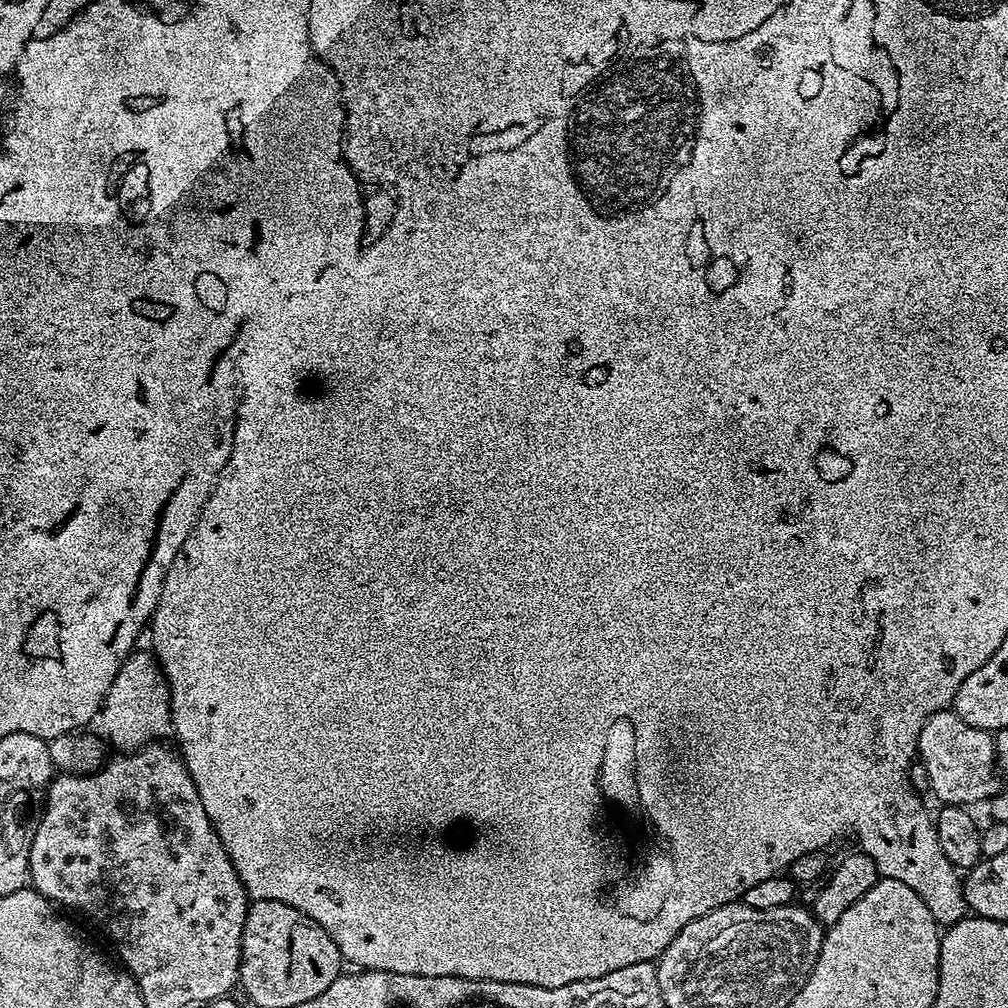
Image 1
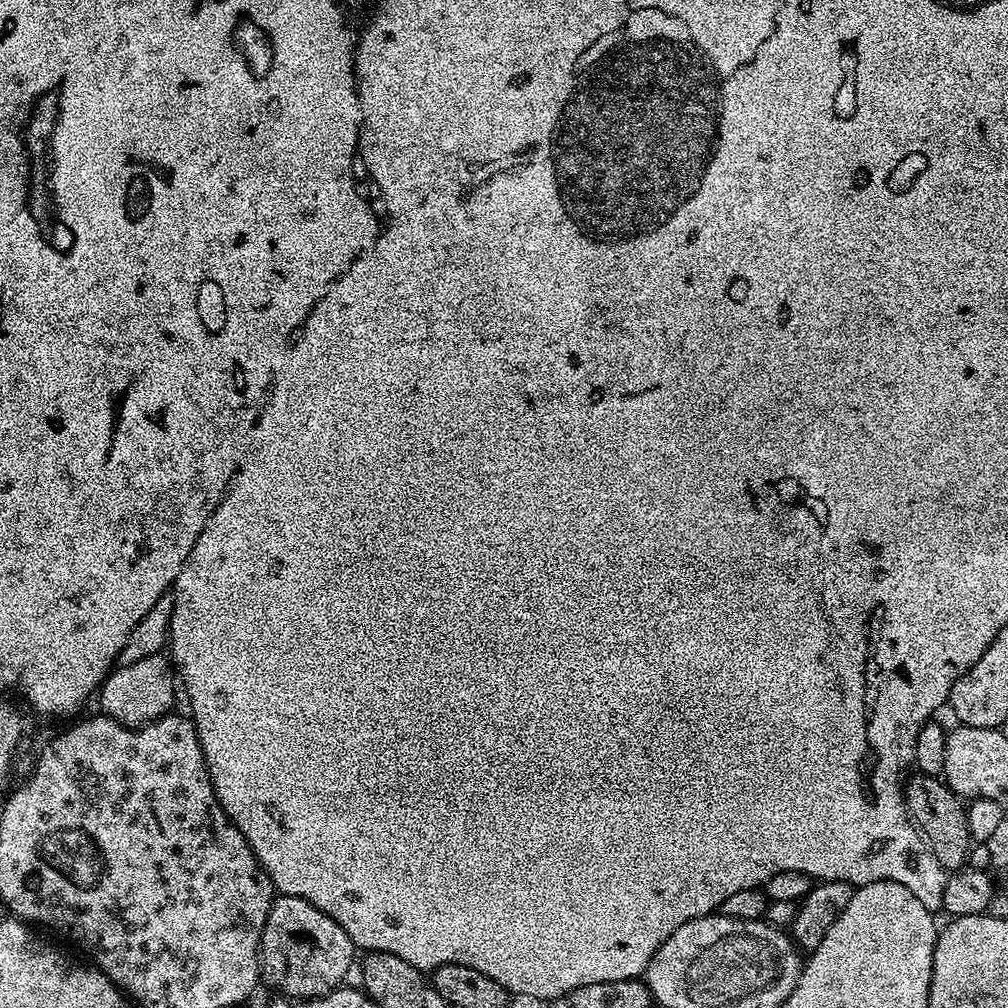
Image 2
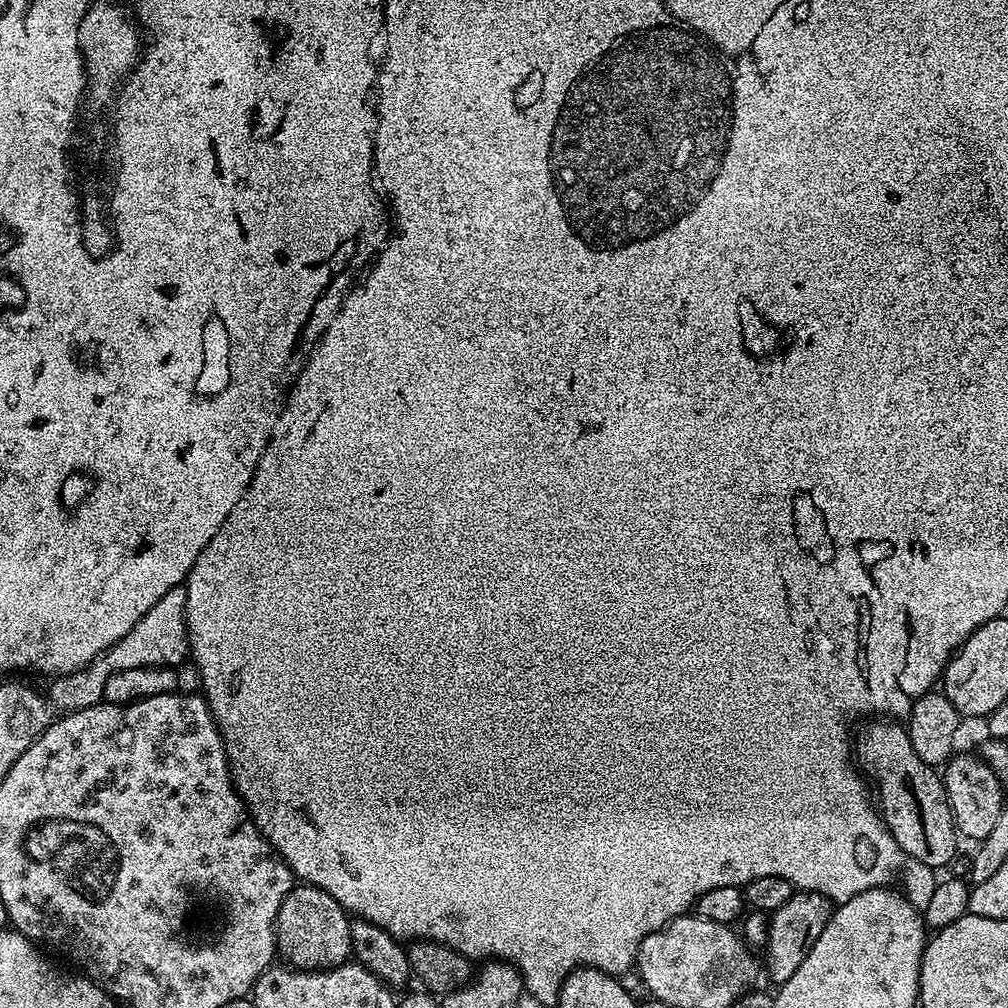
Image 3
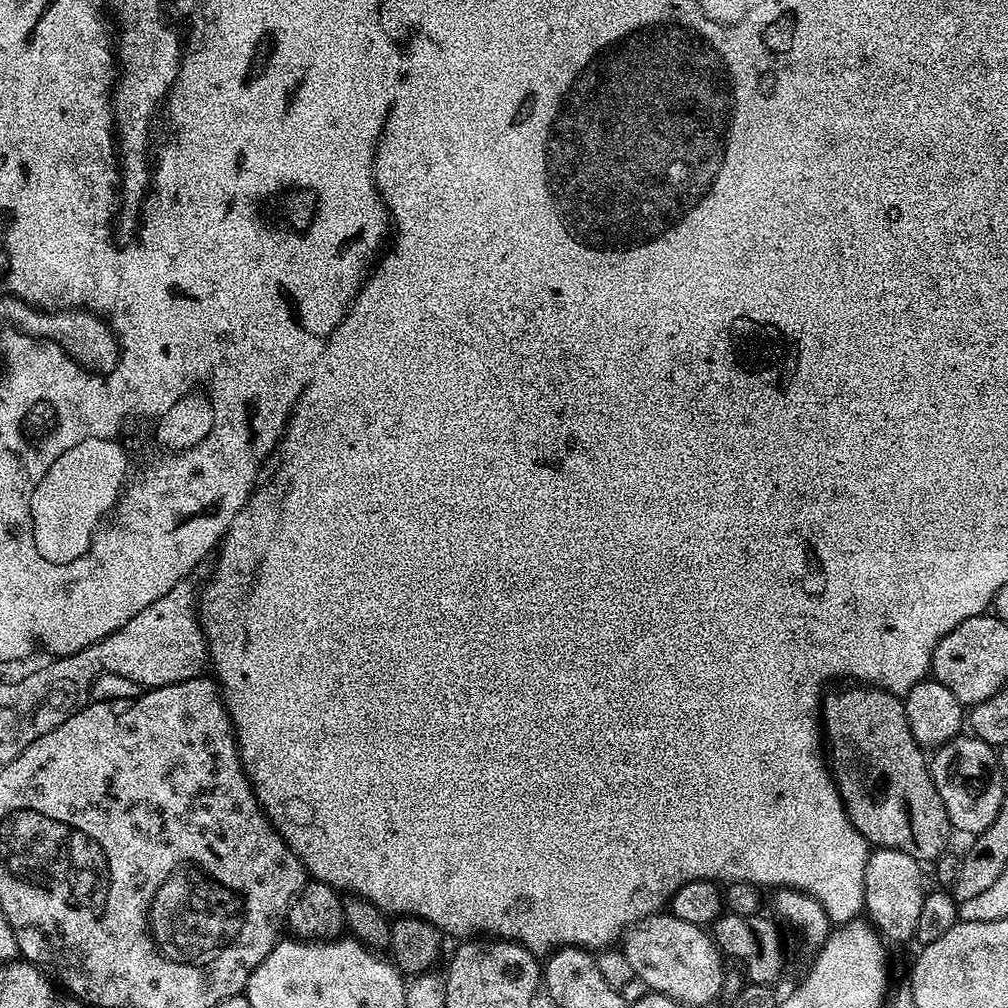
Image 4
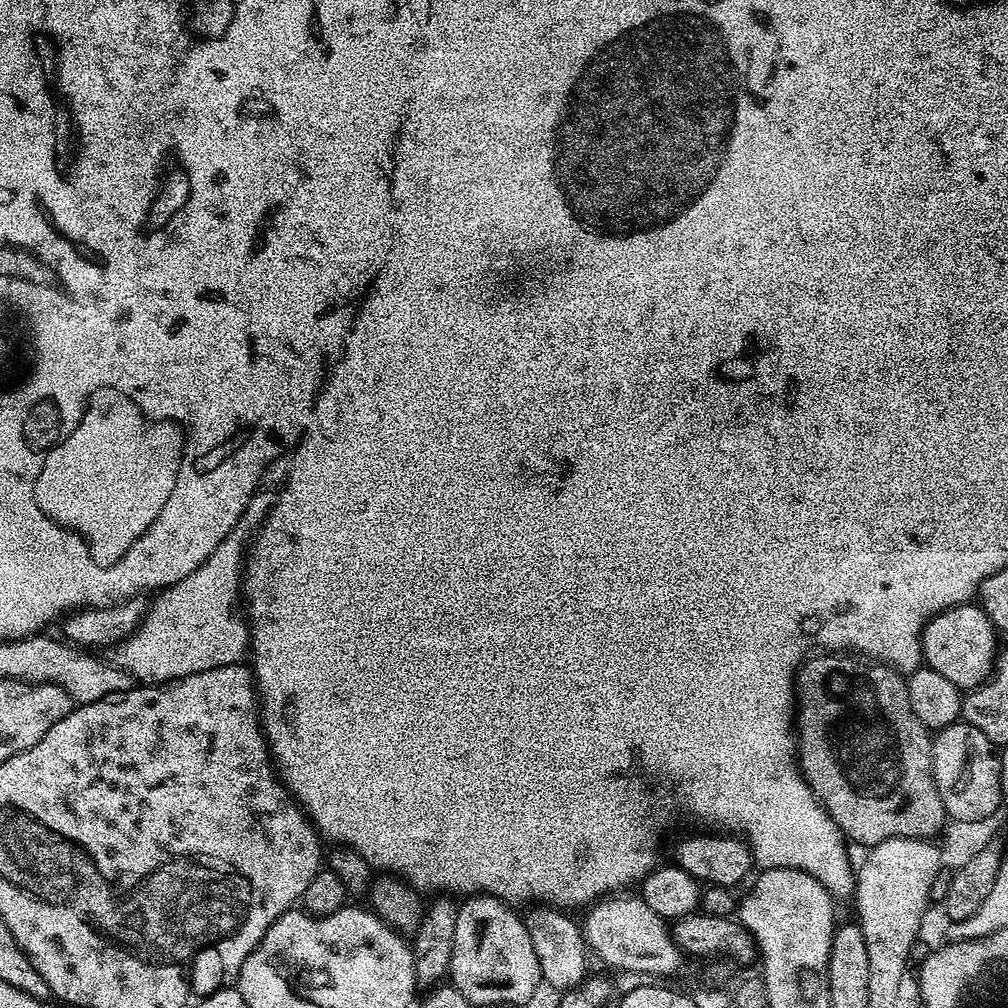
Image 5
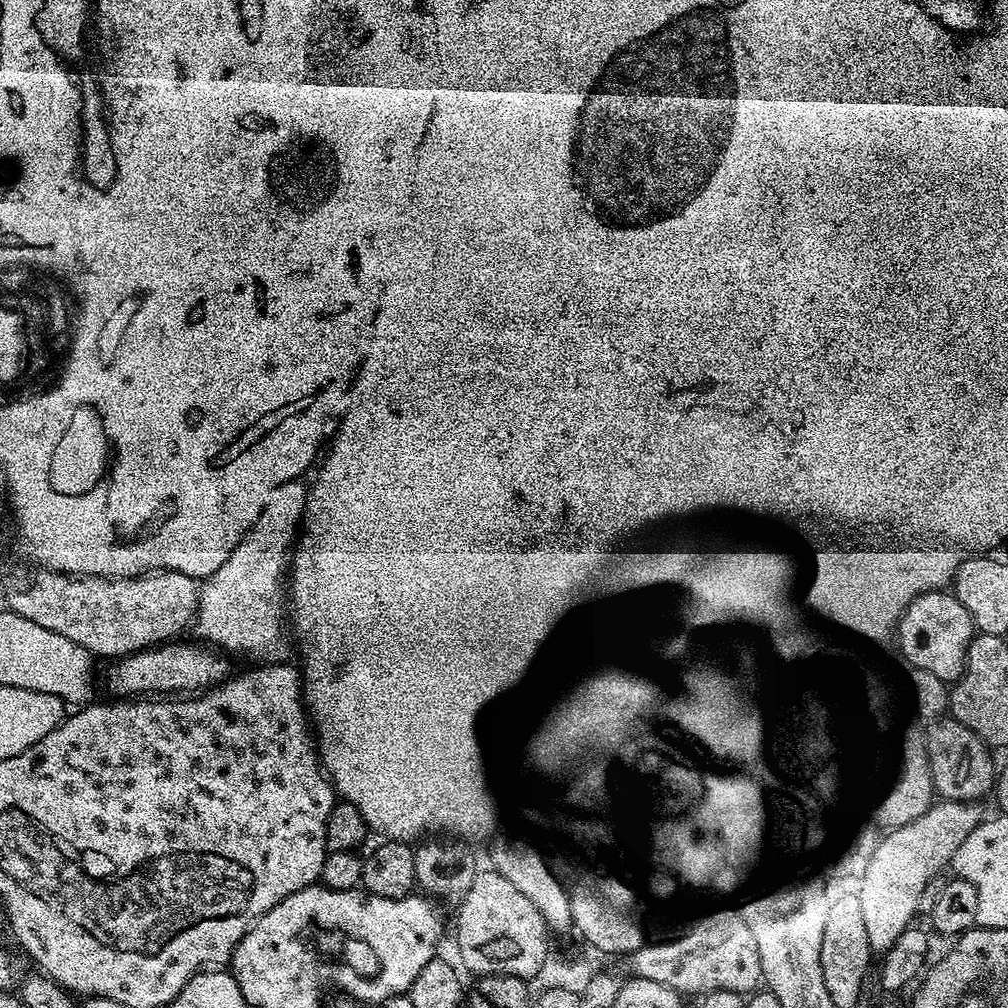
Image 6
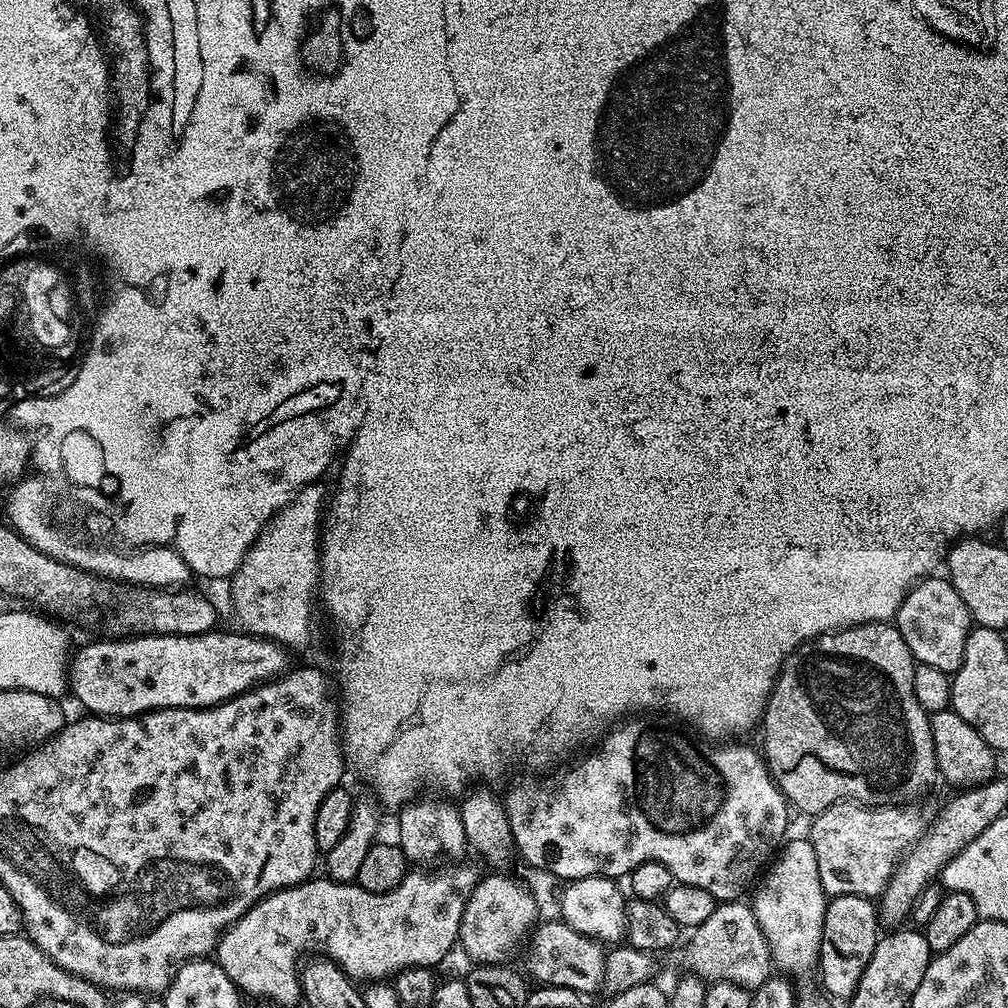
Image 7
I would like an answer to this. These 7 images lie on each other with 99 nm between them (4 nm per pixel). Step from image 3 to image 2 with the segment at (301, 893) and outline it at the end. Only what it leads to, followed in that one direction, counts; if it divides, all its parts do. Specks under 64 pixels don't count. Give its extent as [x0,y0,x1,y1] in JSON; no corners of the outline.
[259,895,354,1000]

